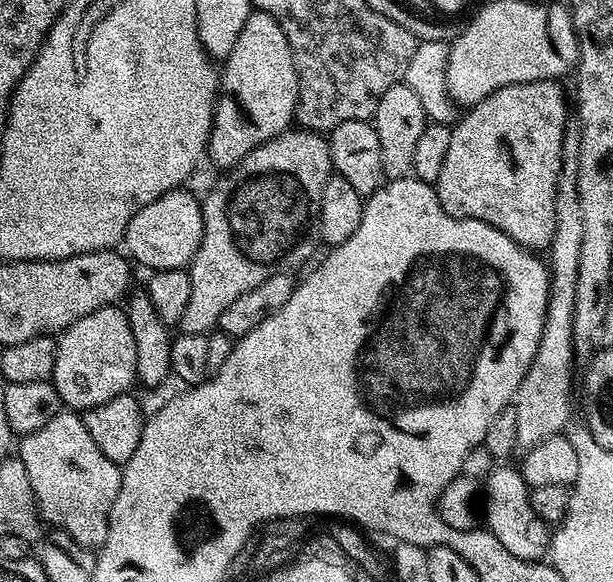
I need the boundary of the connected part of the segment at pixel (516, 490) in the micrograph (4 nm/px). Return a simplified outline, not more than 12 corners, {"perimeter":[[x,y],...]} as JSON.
{"perimeter":[[516,465],[483,479],[483,522],[519,560],[540,562],[550,523]]}

